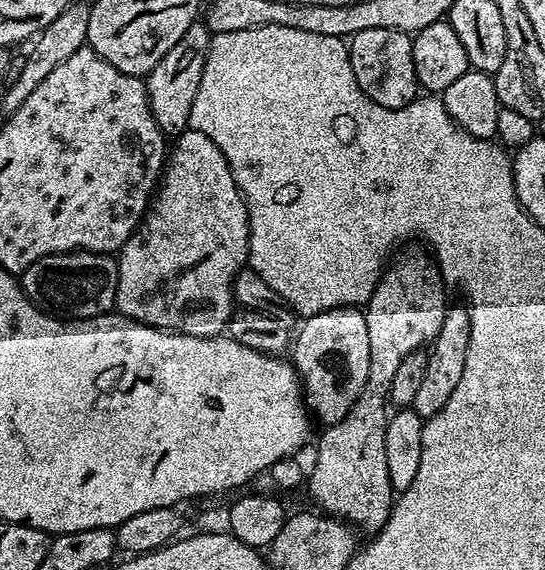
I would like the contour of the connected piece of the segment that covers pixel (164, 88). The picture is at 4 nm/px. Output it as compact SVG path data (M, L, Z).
M195 21L183 34L182 39L158 61L146 76L150 113L154 113L154 121L158 121L160 130L164 132L165 136L175 137L189 130L190 108L194 105L194 93L198 93L198 81L202 81L202 69L206 65L206 53L210 49L212 37L212 32L204 26L203 22Z

